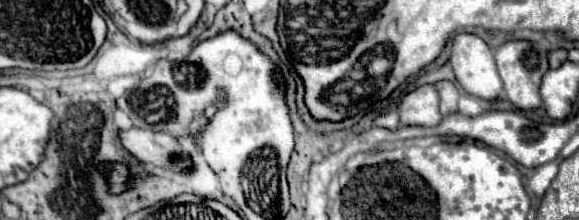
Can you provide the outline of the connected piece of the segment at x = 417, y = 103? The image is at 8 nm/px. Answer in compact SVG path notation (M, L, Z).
M431 84L409 92L397 110L403 126L437 126L443 118L439 112L439 94Z

